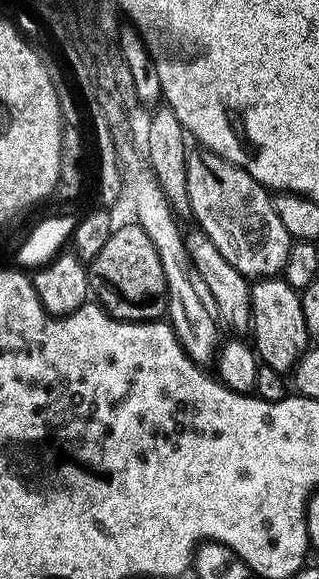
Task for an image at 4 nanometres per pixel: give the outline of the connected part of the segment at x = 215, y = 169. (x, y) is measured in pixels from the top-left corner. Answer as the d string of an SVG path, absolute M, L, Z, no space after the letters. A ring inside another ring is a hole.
M201 147L187 148L186 174L189 216L194 217L193 224L216 243L220 255L248 279L279 276L288 259L292 238L284 223L280 223L280 215L276 215L266 186L252 179L248 171Z

